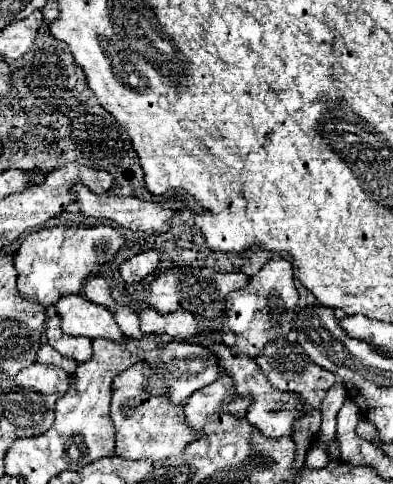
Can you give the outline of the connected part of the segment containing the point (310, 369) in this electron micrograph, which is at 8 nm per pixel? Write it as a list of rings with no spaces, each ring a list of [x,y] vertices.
[[[277,339],[277,343],[271,343],[269,347],[265,347],[265,355],[255,357],[255,361],[265,371],[273,387],[281,391],[299,393],[305,399],[305,403],[311,407],[319,407],[321,399],[325,397],[325,391],[337,381],[337,377],[331,371],[325,371],[319,365],[315,365],[309,359],[309,355],[305,355],[303,347],[297,341],[289,341],[289,339]]]

